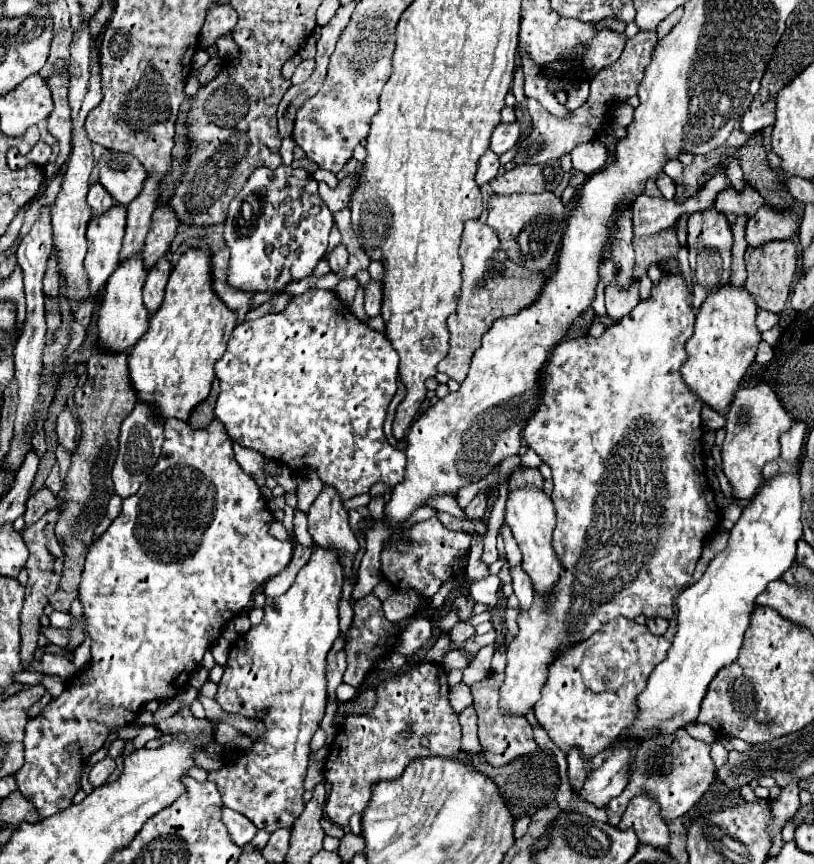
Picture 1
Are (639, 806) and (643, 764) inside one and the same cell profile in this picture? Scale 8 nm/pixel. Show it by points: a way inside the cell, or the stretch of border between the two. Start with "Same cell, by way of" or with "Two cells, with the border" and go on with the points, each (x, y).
Two cells, with the border (617, 826), (630, 799), (638, 795), (647, 795), (655, 799), (660, 804), (661, 816), (667, 822)

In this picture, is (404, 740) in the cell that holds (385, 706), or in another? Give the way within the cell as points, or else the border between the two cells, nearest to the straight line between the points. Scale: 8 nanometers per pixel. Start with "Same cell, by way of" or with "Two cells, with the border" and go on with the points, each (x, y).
Same cell, by way of (381, 713), (391, 735)

